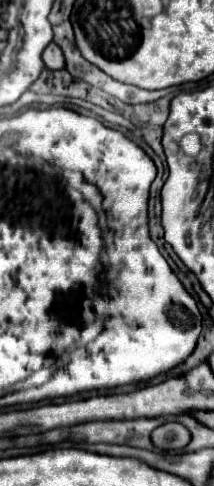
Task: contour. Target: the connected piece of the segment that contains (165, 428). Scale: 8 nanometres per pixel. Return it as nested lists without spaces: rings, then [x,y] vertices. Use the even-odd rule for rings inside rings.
[[[166,422],[152,432],[152,442],[160,450],[180,450],[180,448],[188,446],[190,438],[192,436],[190,436],[188,428],[184,428],[178,422]]]

